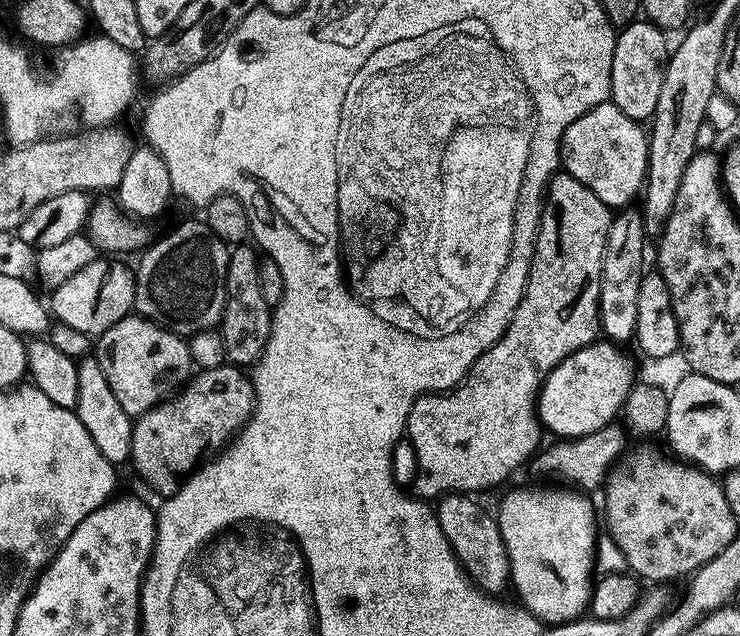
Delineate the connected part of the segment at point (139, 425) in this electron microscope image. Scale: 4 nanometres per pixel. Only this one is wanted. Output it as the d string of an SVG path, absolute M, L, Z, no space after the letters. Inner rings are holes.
M225 362L219 364L217 368L206 368L200 371L197 371L195 375L191 377L183 385L184 388L181 390L177 396L169 395L167 398L161 399L160 403L153 406L149 412L143 412L140 416L135 417L133 426L132 426L132 454L130 457L130 464L133 464L136 467L136 472L153 488L156 492L164 492L163 494L171 494L180 487L182 481L205 459L204 452L211 453L213 450L220 450L225 447L239 433L240 429L243 428L244 424L252 417L252 408L256 405L256 392L252 389L252 381L247 375L244 376L239 367L233 366L231 363Z

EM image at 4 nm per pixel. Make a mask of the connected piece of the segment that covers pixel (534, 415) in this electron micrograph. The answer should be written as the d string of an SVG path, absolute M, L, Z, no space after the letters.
M557 174L548 181L544 209L536 225L536 249L532 251L532 265L528 268L528 285L503 338L477 358L459 387L443 394L420 396L410 410L406 440L412 443L420 467L414 489L417 497L432 502L445 494L484 492L535 457L541 447L538 401L544 379L567 356L593 343L598 336L602 258L612 217L610 209L589 188L582 186L578 178Z

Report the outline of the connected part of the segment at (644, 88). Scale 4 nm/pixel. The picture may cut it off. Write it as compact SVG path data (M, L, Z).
M637 18L619 29L614 46L614 62L610 82L612 83L611 103L637 122L651 121L658 106L658 94L662 94L664 69L668 66L670 43L665 29L648 23L647 19Z

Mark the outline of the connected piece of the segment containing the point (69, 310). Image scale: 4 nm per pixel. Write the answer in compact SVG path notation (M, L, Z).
M97 258L53 289L50 310L59 323L91 336L99 336L131 313L136 300L135 271L120 262L106 260L109 259Z

